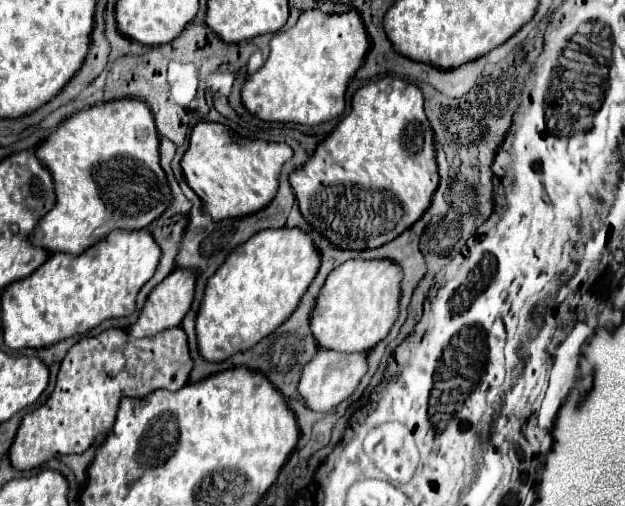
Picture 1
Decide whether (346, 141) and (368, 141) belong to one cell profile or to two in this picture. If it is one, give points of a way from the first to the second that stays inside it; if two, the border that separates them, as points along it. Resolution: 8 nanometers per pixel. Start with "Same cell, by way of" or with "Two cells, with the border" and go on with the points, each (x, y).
Same cell, by way of (357, 133)

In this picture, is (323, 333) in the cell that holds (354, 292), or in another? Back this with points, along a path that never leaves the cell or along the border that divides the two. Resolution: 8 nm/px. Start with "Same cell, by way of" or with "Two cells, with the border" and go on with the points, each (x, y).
Same cell, by way of (332, 312)

